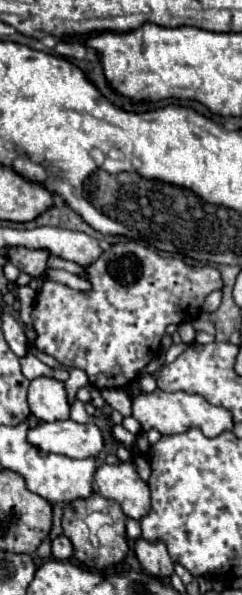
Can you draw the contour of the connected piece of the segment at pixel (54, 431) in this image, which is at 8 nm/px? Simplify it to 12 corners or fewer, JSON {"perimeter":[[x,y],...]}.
{"perimeter":[[40,422],[28,442],[70,458],[98,456],[94,422]]}

